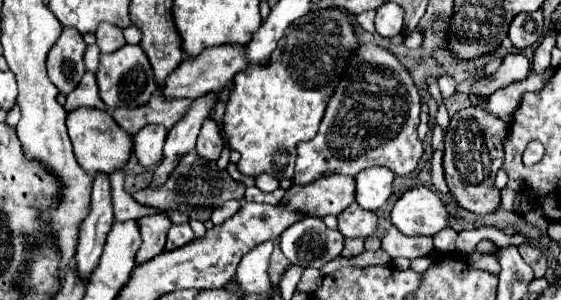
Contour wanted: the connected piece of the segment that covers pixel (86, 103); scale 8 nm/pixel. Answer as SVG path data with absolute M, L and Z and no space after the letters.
M87 71L81 79L81 83L77 85L77 91L67 95L65 101L65 111L71 113L79 107L93 107L93 109L105 109L105 103L101 103L99 91L97 91L97 81L95 75L91 71Z

